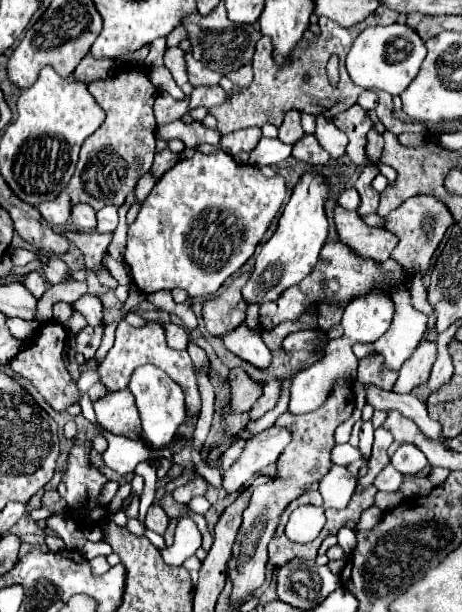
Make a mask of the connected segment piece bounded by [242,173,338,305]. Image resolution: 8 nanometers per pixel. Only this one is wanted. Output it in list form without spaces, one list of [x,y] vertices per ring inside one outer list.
[[[306,173],[300,183],[294,187],[292,197],[288,205],[284,207],[278,227],[274,235],[260,247],[260,253],[256,257],[254,271],[250,273],[248,283],[244,285],[242,297],[246,303],[266,303],[266,301],[276,301],[280,293],[284,293],[288,287],[300,283],[316,265],[318,253],[326,241],[328,235],[328,219],[324,215],[324,201],[328,193],[328,185],[338,181],[332,177],[330,181],[324,179],[322,175]]]

